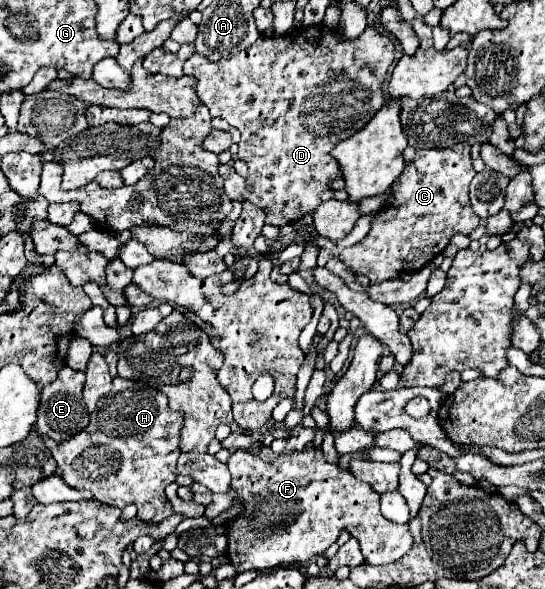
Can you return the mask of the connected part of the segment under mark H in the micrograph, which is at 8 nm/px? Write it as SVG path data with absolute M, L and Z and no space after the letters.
M114 377L108 397L102 397L96 405L96 411L90 413L88 427L84 427L80 433L72 435L68 441L62 443L50 439L48 447L52 451L52 457L58 463L58 471L66 485L72 485L74 489L88 489L96 501L106 505L116 505L120 509L134 503L138 507L138 519L154 525L172 515L172 507L168 505L164 489L178 475L176 461L180 455L178 431L182 427L182 415L184 413L170 411L166 397L156 389L152 389L150 385Z

